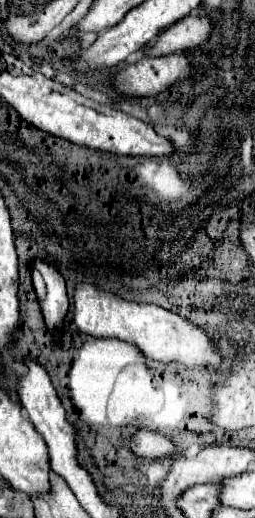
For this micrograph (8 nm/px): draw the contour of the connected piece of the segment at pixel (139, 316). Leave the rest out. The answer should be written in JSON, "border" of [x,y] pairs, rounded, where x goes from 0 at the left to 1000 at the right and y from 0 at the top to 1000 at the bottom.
{"border":[[[345,546],[306,550],[290,562],[290,624],[322,643],[502,658],[533,666],[573,693],[604,693],[627,701],[682,697],[729,705],[737,712],[855,712],[871,705],[871,681],[800,631],[620,589],[541,589],[525,581],[478,581],[471,573],[384,562],[369,550]]]}

